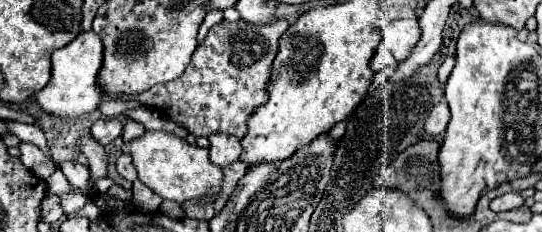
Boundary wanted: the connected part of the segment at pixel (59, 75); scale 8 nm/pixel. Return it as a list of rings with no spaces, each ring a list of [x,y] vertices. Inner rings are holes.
[[[83,31],[71,41],[67,47],[57,49],[53,53],[53,73],[51,81],[35,95],[41,109],[47,113],[55,113],[57,117],[79,117],[97,109],[103,97],[103,89],[99,85],[99,71],[103,65],[103,43],[95,31]]]

